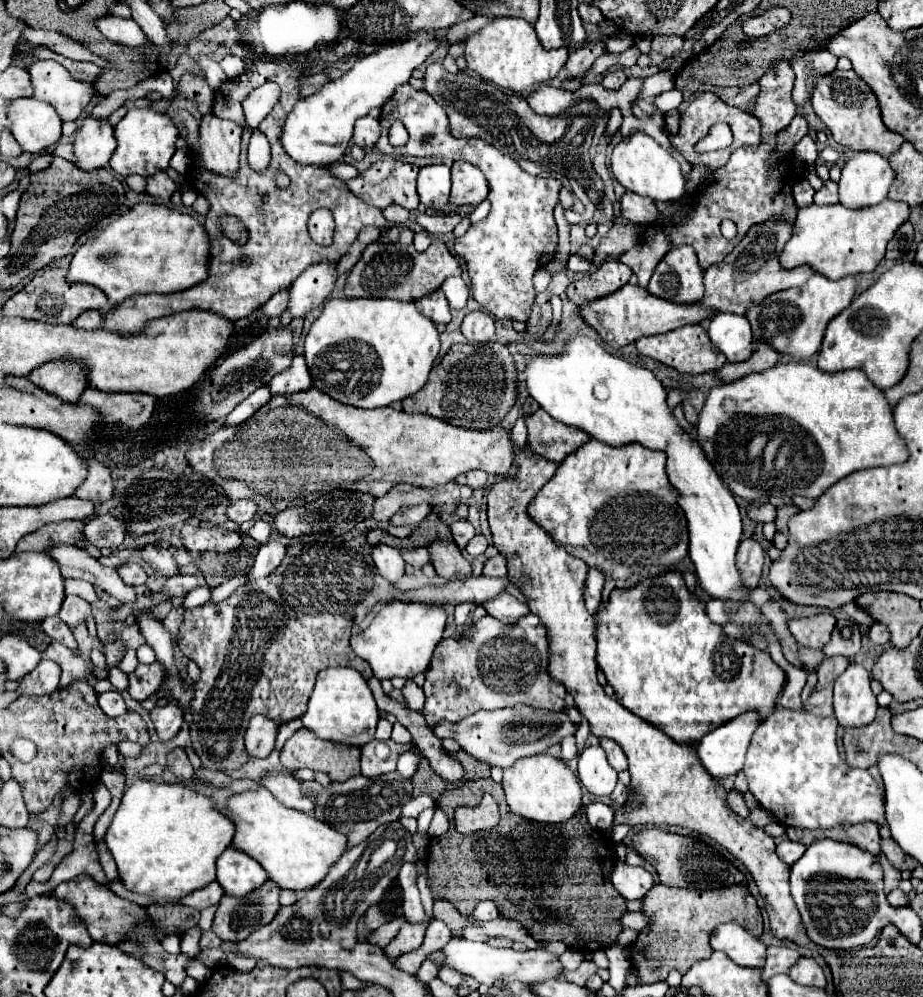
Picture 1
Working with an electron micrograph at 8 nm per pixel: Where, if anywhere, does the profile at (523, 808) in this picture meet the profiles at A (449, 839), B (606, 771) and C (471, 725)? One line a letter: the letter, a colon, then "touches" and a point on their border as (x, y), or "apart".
A: touches (545, 822)
B: touches (579, 780)
C: touches (524, 756)

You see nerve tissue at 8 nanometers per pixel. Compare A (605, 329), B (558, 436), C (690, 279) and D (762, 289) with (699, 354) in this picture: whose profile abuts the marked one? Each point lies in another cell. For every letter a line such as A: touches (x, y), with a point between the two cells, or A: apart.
A: touches (668, 331)
B: apart
C: apart
D: apart

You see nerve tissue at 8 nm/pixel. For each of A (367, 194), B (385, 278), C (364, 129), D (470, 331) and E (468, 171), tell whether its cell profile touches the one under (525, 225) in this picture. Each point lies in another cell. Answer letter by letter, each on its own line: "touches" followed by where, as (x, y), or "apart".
A: touches (395, 157)
B: touches (458, 257)
C: touches (379, 134)
D: touches (489, 313)
E: touches (480, 170)

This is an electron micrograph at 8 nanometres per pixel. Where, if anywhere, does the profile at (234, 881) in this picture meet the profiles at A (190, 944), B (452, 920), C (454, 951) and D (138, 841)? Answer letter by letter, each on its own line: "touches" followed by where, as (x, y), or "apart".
A: apart
B: apart
C: apart
D: touches (216, 861)

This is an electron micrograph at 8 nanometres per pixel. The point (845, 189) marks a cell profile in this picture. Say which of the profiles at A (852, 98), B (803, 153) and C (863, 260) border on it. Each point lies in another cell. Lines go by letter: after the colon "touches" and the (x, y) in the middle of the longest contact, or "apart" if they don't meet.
A: touches (872, 150)
B: apart
C: touches (863, 206)

